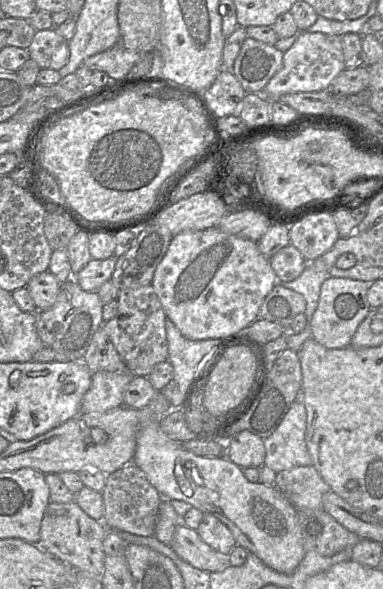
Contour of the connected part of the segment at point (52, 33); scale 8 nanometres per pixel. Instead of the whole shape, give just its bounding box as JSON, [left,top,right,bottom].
[28,28,70,71]

